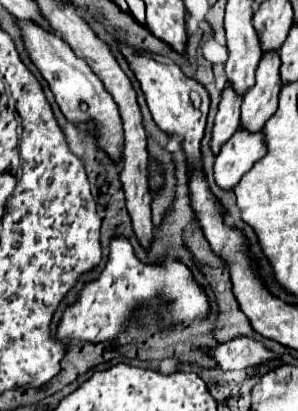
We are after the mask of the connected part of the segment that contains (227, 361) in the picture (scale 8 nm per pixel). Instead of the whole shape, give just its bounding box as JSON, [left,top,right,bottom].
[209,335,277,371]

